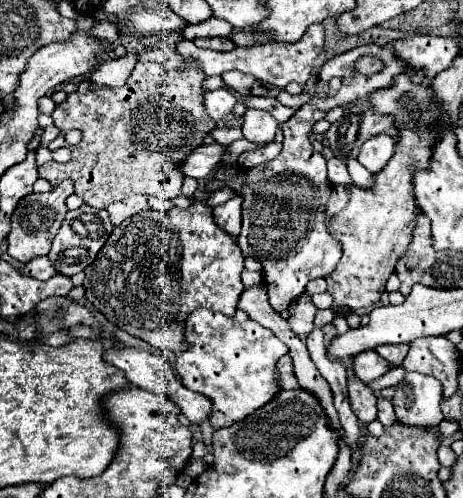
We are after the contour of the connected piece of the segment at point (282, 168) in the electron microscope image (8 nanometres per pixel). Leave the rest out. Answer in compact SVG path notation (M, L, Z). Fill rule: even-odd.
M373 43L355 47L329 59L319 69L313 99L305 103L285 125L281 125L285 133L281 153L261 167L243 169L241 175L245 177L245 183L239 189L231 189L243 197L243 229L237 237L237 245L247 245L249 253L257 249L257 245L263 245L261 249L269 247L269 251L263 251L269 255L261 255L259 261L263 263L263 279L269 291L271 307L275 311L281 313L283 309L287 309L291 301L295 301L305 291L305 285L311 279L327 277L341 259L341 247L337 241L331 239L325 227L325 205L331 193L331 183L327 179L325 157L317 153L309 143L311 127L331 109L358 98L366 98L381 87L389 87L389 83L393 83L393 79L401 73L409 75L409 79L413 79L415 83L425 81L425 75L421 75L421 71L405 71L405 65L397 63L397 55L393 55L393 49ZM367 53L383 59L385 69L381 73L365 77L355 71L355 61Z

